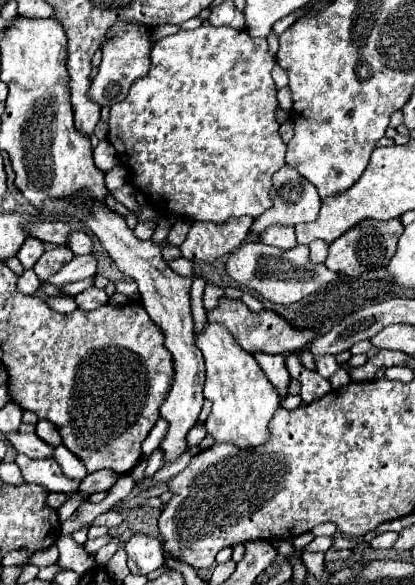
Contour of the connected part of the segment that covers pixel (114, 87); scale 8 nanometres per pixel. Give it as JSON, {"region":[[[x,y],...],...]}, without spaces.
{"region":[[[117,20],[111,28],[109,28],[109,36],[105,36],[105,42],[101,44],[101,52],[103,52],[103,60],[99,66],[97,76],[93,78],[93,84],[89,88],[89,96],[93,100],[97,100],[99,106],[111,106],[115,102],[121,102],[131,84],[139,78],[145,76],[149,70],[149,54],[153,48],[153,38],[151,38],[151,30],[147,26],[129,22],[129,20]]]}

